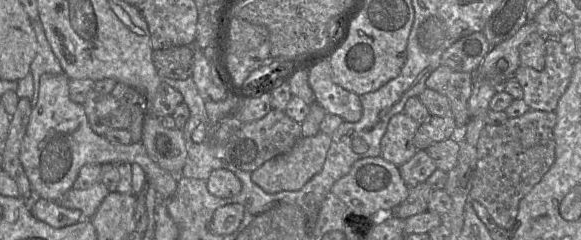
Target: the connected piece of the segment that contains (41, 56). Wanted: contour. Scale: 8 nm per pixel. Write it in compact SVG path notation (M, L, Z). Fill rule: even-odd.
M40 19L33 20L32 26L37 40L36 56L30 65L30 73L34 80L34 92L31 98L31 105L34 107L38 102L41 75L44 73L58 75L63 73L63 69L51 49Z

